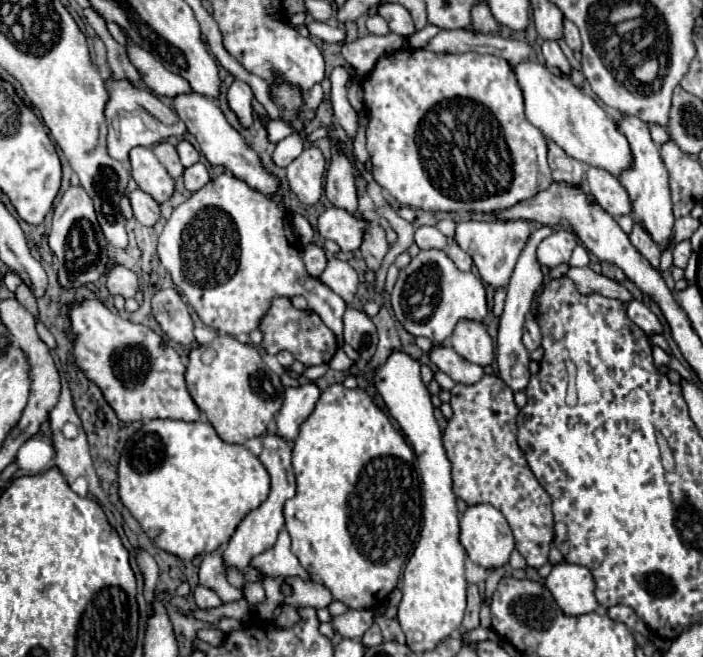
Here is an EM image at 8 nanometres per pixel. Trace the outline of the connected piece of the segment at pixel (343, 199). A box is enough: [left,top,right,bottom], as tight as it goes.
[325,147,357,215]

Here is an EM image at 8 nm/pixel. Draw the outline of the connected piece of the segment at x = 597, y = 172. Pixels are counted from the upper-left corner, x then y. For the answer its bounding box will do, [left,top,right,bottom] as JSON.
[587,167,633,217]

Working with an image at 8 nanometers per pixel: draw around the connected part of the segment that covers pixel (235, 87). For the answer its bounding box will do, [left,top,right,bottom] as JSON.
[227,81,253,129]

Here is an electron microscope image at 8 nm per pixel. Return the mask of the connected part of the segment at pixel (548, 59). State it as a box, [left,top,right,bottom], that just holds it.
[541,41,571,77]

